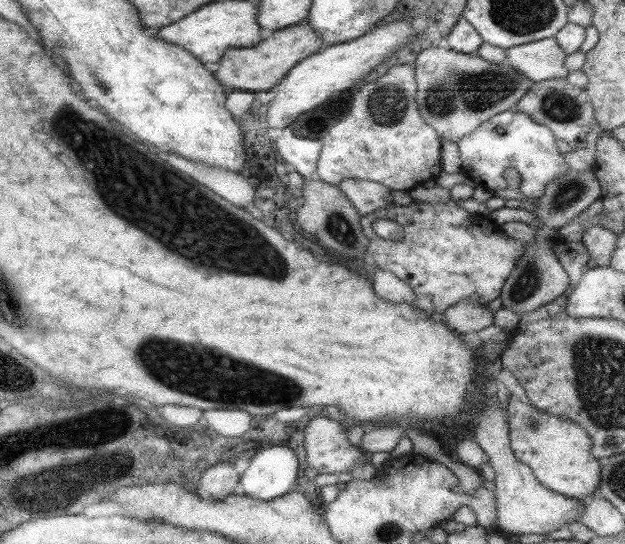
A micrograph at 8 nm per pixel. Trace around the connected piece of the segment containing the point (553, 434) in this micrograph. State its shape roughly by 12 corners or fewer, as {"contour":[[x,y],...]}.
{"contour":[[508,396],[514,455],[542,485],[598,492],[592,439],[570,418]]}

